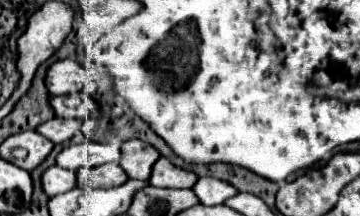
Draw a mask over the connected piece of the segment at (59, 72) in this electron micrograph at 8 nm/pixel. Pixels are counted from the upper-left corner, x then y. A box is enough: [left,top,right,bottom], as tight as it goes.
[46,59,86,95]

